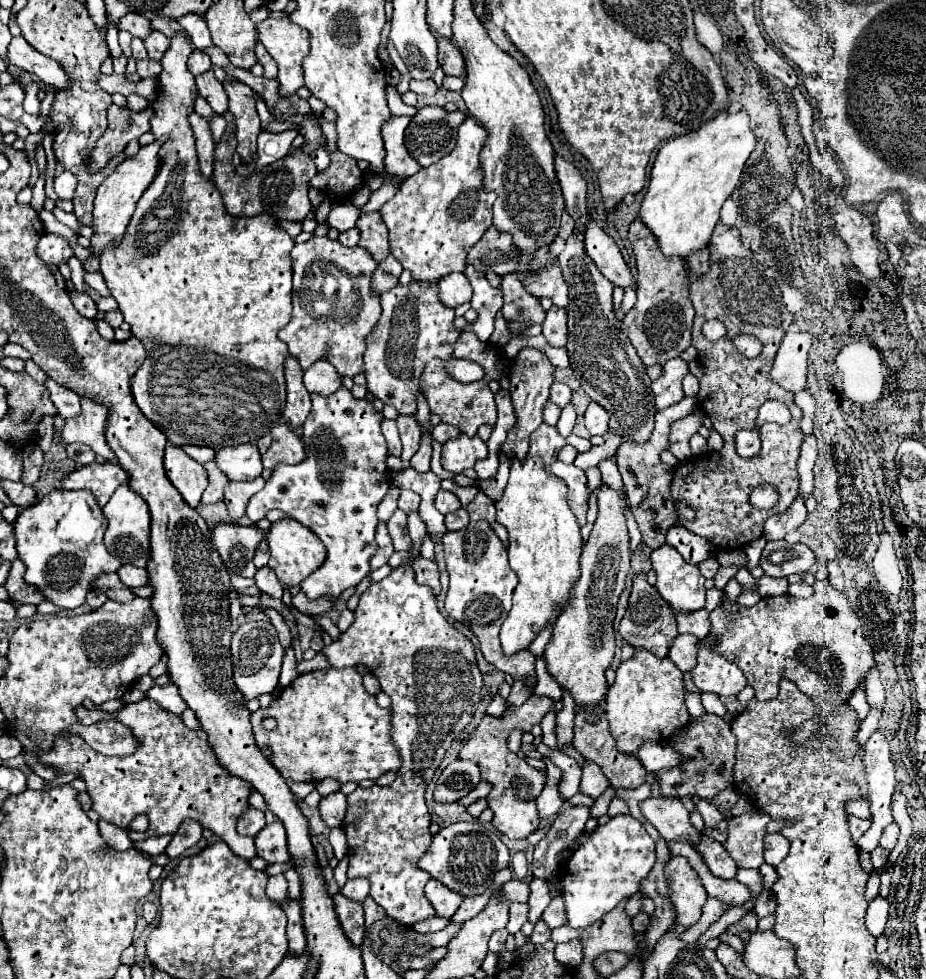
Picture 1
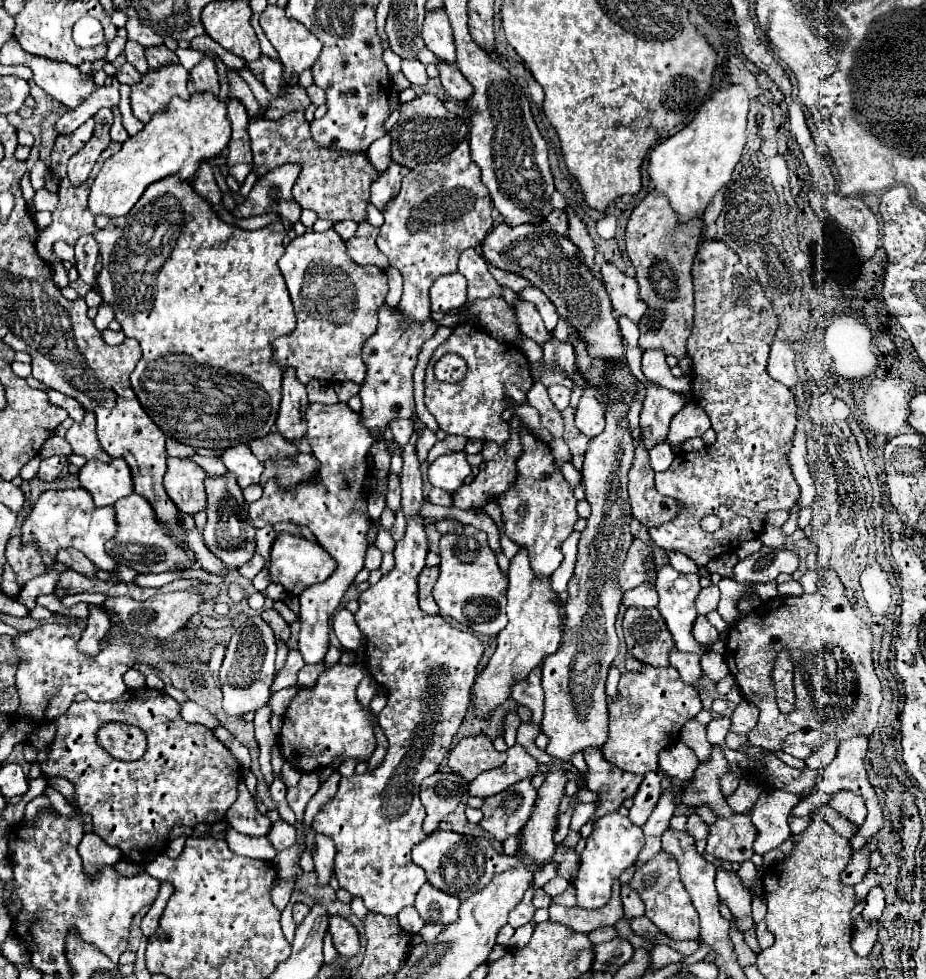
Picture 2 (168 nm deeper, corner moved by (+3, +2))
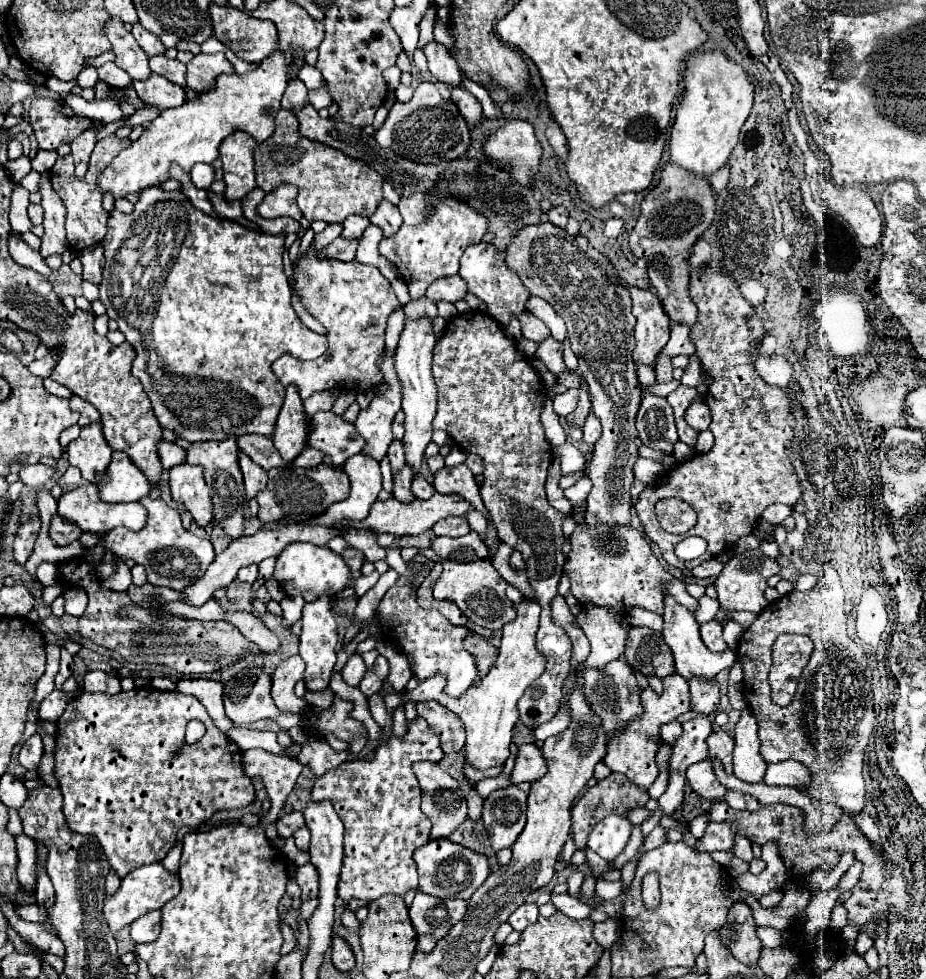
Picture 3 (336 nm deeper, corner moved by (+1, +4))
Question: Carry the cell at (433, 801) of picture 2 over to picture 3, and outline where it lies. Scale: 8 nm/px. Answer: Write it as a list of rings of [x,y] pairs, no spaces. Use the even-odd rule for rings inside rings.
[[[415,762],[411,768],[423,792],[421,810],[429,816],[433,824],[431,838],[447,838],[467,818],[467,804],[465,804],[465,794],[461,790],[461,782],[453,778],[451,774],[447,774],[439,764],[433,764],[433,762]]]

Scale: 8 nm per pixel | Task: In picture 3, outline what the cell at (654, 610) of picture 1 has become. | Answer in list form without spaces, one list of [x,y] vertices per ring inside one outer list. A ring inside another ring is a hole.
[[[633,626],[627,632],[625,658],[631,668],[641,674],[657,674],[665,678],[675,672],[675,662],[669,646],[663,640],[663,634],[645,626]]]

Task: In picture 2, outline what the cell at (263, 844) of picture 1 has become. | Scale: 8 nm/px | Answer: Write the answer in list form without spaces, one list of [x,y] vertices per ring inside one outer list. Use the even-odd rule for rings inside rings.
[[[279,820],[279,822],[273,824],[273,828],[271,828],[271,832],[269,832],[267,838],[269,838],[269,840],[273,842],[273,846],[281,852],[281,850],[293,846],[297,836],[295,836],[295,828],[293,828],[289,822]]]

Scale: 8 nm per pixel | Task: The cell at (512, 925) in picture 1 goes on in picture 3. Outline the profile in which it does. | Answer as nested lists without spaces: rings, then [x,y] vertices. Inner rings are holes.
[[[527,902],[527,904],[521,904],[521,906],[509,916],[509,924],[511,924],[515,930],[523,932],[529,924],[537,922],[537,918],[539,918],[537,904],[535,904],[535,902]]]

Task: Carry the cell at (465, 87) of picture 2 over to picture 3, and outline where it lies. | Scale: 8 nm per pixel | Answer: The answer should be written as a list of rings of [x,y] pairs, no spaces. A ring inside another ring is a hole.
[[[465,86],[451,88],[451,100],[459,106],[467,124],[477,124],[481,120],[481,104],[469,90],[465,90]]]

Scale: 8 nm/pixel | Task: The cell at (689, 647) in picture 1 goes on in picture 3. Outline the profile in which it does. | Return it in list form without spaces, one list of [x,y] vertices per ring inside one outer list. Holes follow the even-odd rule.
[[[689,678],[691,688],[691,700],[693,710],[709,716],[719,706],[719,684],[717,680],[701,680],[701,678]]]

